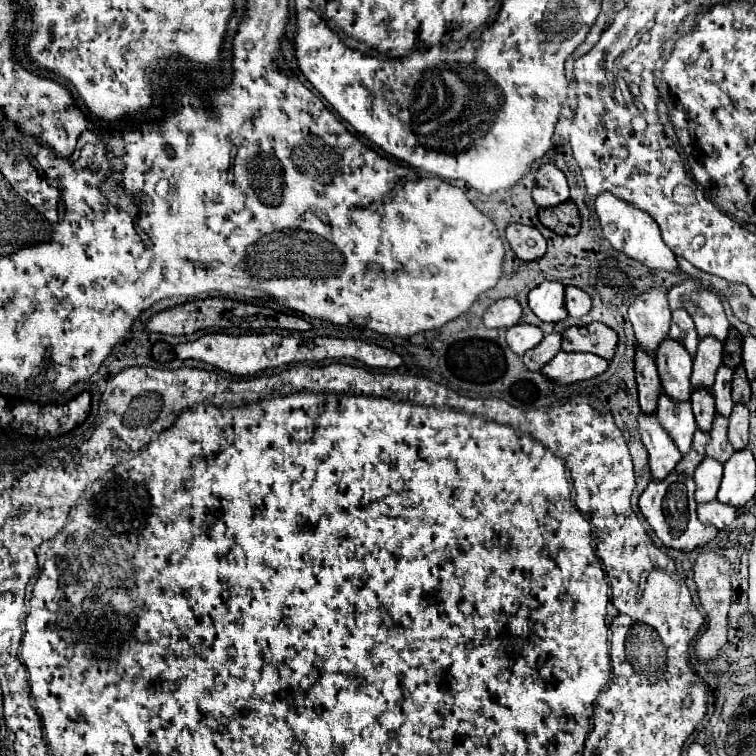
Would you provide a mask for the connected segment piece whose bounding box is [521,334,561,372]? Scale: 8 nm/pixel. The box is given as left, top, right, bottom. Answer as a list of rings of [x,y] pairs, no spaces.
[[[547,334],[535,348],[527,350],[521,358],[527,370],[541,370],[561,350],[561,334]]]

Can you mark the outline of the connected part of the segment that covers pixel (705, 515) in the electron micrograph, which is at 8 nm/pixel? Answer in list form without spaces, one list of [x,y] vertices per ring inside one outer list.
[[[711,500],[705,504],[697,504],[697,514],[703,524],[713,524],[715,528],[727,528],[737,514],[737,508],[731,508],[729,504],[719,504],[719,500]]]

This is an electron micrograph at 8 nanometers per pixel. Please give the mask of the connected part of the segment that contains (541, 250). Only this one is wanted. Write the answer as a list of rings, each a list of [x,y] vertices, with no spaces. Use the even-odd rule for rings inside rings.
[[[509,224],[505,230],[505,238],[511,244],[513,252],[521,260],[537,260],[545,254],[545,238],[537,228],[525,224]]]

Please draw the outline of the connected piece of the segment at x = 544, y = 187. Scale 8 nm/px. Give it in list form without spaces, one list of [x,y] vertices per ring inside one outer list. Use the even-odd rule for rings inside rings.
[[[543,164],[535,174],[535,188],[533,188],[535,204],[539,208],[549,208],[565,202],[567,198],[569,198],[569,186],[565,174],[553,164]]]

